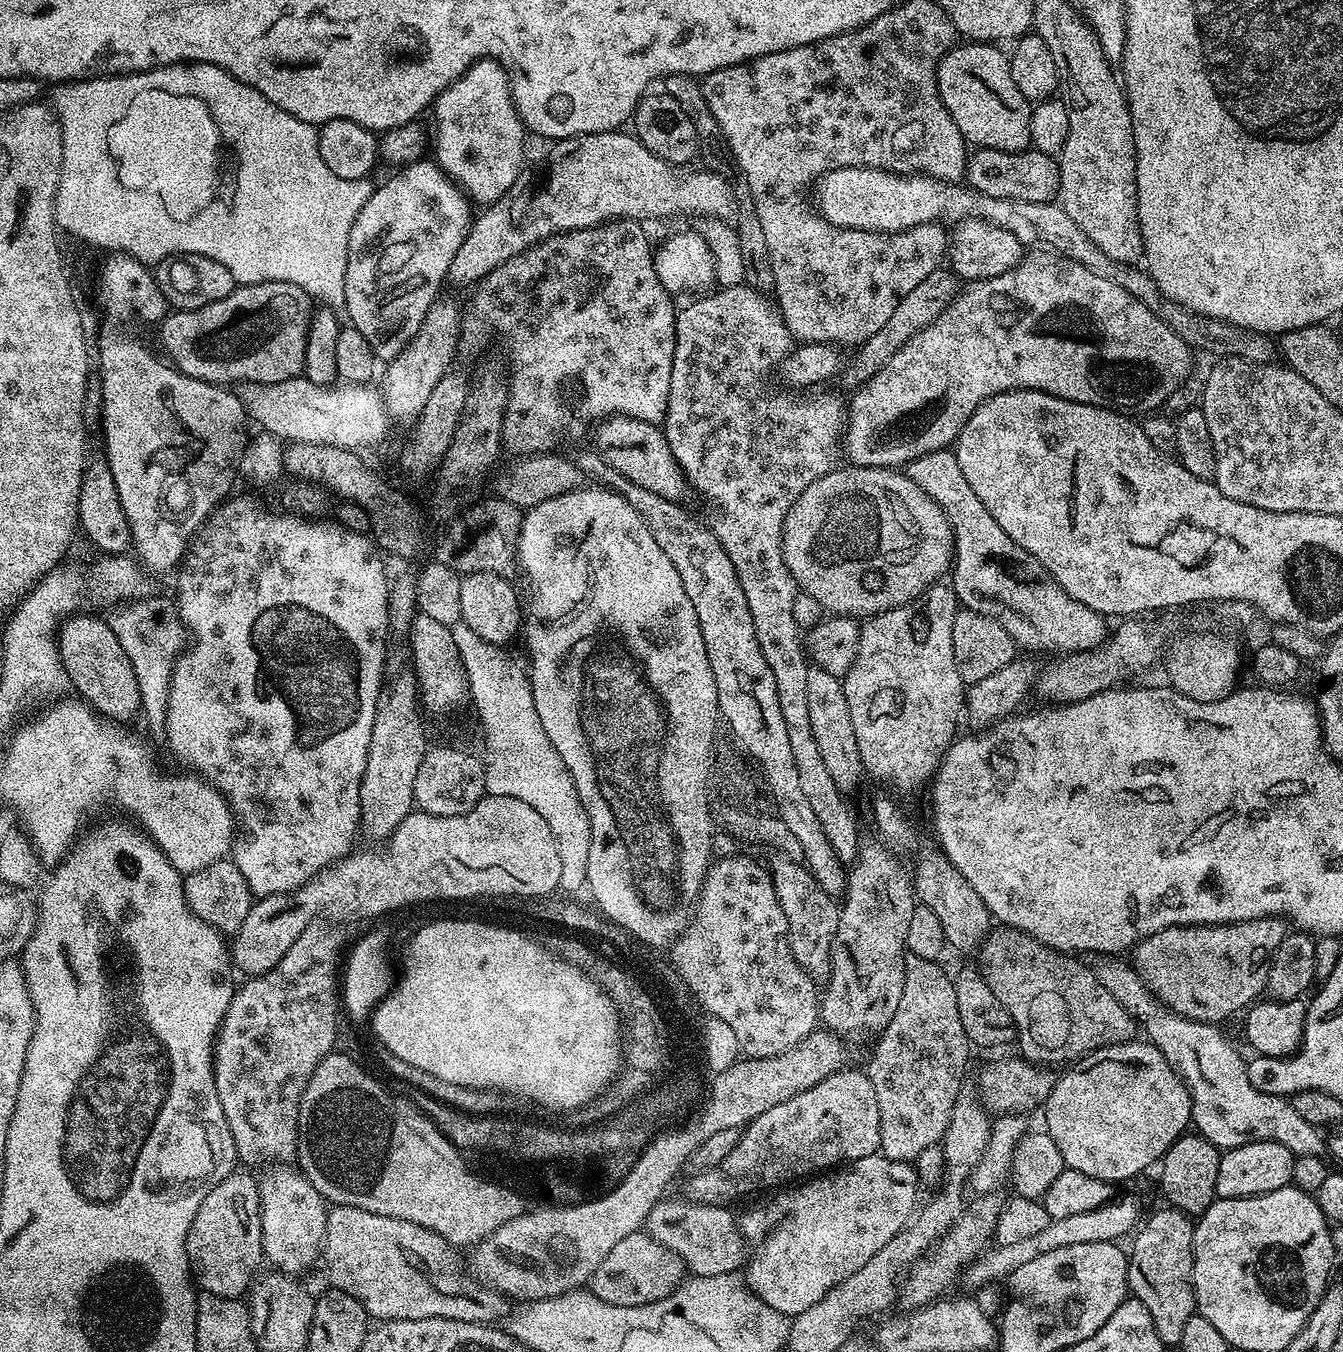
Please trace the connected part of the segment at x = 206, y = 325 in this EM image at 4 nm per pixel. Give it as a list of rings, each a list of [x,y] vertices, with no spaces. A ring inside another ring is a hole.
[[[290,282],[242,284],[230,295],[198,310],[172,310],[159,321],[160,348],[167,363],[177,372],[217,386],[242,384],[277,384],[301,375],[304,371],[308,323],[312,321],[313,301],[307,292]]]

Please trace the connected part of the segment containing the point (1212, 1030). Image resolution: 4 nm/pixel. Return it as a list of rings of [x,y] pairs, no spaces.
[[[1097,953],[1090,962],[1090,967],[1098,978],[1098,982],[1101,982],[1102,986],[1106,987],[1114,998],[1118,998],[1118,1002],[1122,1002],[1122,1006],[1127,1010],[1127,1012],[1132,1016],[1133,1020],[1136,1021],[1137,1025],[1141,1029],[1144,1028],[1148,1031],[1147,1039],[1151,1044],[1158,1049],[1168,1059],[1170,1066],[1174,1071],[1180,1075],[1180,1079],[1184,1081],[1184,1084],[1188,1088],[1188,1093],[1192,1099],[1192,1124],[1194,1125],[1195,1131],[1199,1135],[1205,1136],[1215,1148],[1221,1150],[1227,1150],[1230,1148],[1237,1148],[1238,1146],[1246,1146],[1251,1140],[1257,1140],[1258,1142],[1278,1142],[1278,1146],[1286,1146],[1286,1150],[1290,1150],[1293,1156],[1324,1156],[1326,1152],[1326,1136],[1321,1129],[1316,1128],[1310,1122],[1305,1122],[1299,1114],[1294,1110],[1291,1099],[1285,1098],[1283,1096],[1275,1096],[1274,1094],[1262,1094],[1262,1090],[1254,1090],[1254,1086],[1250,1083],[1250,1078],[1248,1077],[1248,1065],[1246,1063],[1245,1057],[1240,1057],[1240,1052],[1235,1048],[1234,1045],[1228,1041],[1228,1036],[1223,1032],[1223,1027],[1217,1026],[1215,1024],[1207,1024],[1206,1022],[1200,1022],[1198,1020],[1191,1020],[1185,1016],[1180,1016],[1177,1012],[1169,1012],[1163,1004],[1159,1003],[1145,982],[1141,979],[1140,975],[1137,974],[1135,967],[1128,961],[1124,962],[1124,958],[1114,955],[1113,953]]]

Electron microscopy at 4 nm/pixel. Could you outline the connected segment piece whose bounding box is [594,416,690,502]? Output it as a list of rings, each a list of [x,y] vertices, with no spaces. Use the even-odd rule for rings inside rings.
[[[609,416],[595,429],[594,436],[597,436],[595,451],[614,470],[630,478],[630,482],[654,490],[654,494],[662,494],[667,500],[680,502],[685,499],[684,495],[689,495],[688,481],[676,465],[674,454],[670,454],[663,427],[629,416]]]

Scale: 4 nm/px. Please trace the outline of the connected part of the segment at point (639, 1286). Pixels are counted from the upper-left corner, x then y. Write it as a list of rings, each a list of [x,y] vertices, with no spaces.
[[[641,1230],[622,1238],[622,1242],[602,1258],[602,1266],[592,1275],[590,1290],[602,1298],[602,1302],[610,1302],[610,1306],[642,1306],[666,1298],[685,1279],[684,1263],[647,1231]]]

